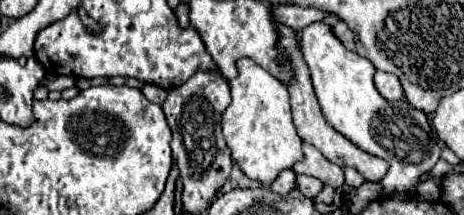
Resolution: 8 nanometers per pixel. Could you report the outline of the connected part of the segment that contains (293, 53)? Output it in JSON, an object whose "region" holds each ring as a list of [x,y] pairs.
{"region":[[[279,25],[279,33],[281,33],[281,49],[287,53],[287,57],[291,59],[291,67],[295,71],[295,81],[291,83],[285,83],[287,85],[287,91],[291,95],[291,109],[293,109],[293,123],[297,127],[297,133],[299,137],[305,141],[305,143],[311,143],[313,147],[317,147],[331,163],[339,165],[339,167],[353,167],[357,169],[365,181],[381,181],[387,173],[387,161],[385,159],[379,159],[375,155],[369,155],[365,151],[361,151],[357,145],[353,145],[347,137],[343,137],[341,133],[337,133],[323,117],[321,109],[319,109],[319,103],[317,103],[317,97],[315,97],[315,91],[313,91],[313,85],[311,85],[311,77],[309,77],[309,67],[307,63],[303,61],[303,55],[297,51],[297,41],[295,41],[295,31],[285,27],[285,25]]]}

